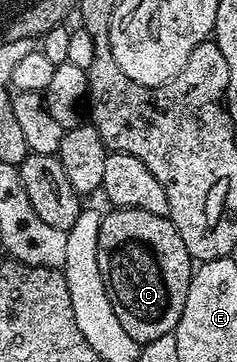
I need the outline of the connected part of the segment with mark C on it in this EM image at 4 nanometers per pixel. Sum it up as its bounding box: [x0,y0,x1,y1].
[98,207,194,345]

